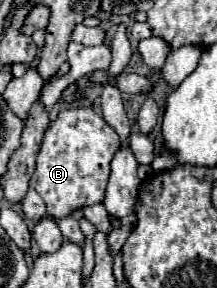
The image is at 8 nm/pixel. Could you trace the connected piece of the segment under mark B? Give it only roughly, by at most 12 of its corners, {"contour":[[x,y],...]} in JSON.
{"contour":[[91,107],[45,131],[31,189],[65,217],[101,203],[121,141]]}

